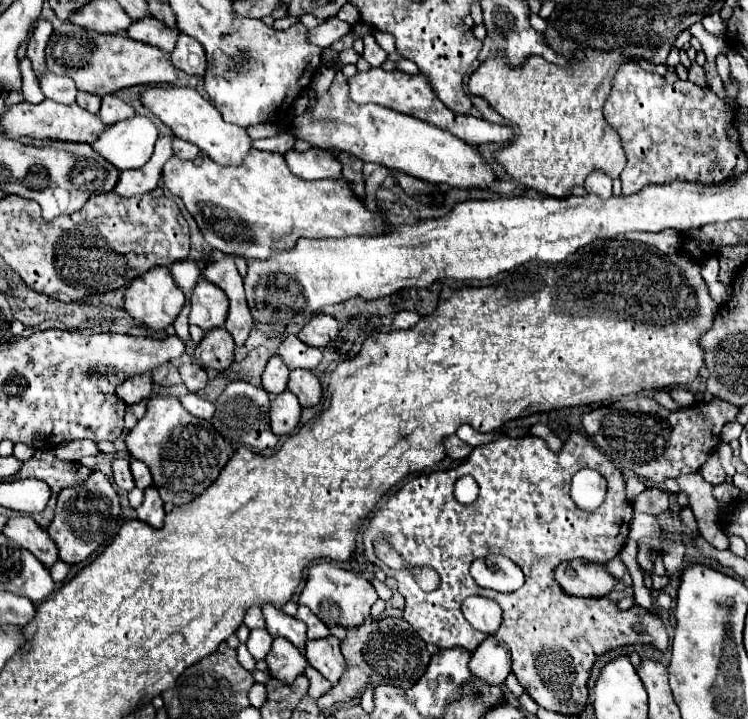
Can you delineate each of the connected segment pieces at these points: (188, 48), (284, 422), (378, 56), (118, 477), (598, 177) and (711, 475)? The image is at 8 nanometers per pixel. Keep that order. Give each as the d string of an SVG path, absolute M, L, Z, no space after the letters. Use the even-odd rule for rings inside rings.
M179 35L177 45L171 53L171 61L177 69L189 73L189 75L203 75L205 67L207 67L207 59L205 59L205 49L201 43L197 43L195 39L187 37L187 35Z
M287 389L281 395L275 395L271 401L269 417L271 417L271 431L275 435L291 433L297 427L299 417L301 417L301 405L295 393Z
M367 35L363 39L365 43L365 49L363 49L363 59L371 65L371 67L381 67L387 59L387 53L377 45L377 41L373 39L373 35Z
M115 461L113 463L113 479L119 485L121 491L131 491L135 487L131 471L129 471L129 461Z
M591 173L591 177L587 177L583 187L587 193L595 193L601 199L611 197L611 177L607 177L605 173Z
M715 451L709 453L709 457L707 457L707 461L705 461L705 465L701 467L699 473L701 473L703 479L705 479L707 483L711 483L711 485L719 485L719 483L723 483L723 481L727 479L727 475L725 475L721 463L719 463L719 455L717 455Z

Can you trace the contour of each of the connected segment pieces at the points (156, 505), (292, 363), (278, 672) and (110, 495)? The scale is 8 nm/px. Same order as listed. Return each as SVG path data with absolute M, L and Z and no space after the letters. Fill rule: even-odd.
M155 487L145 489L145 499L135 511L137 511L139 521L143 521L143 523L147 523L151 527L157 527L157 529L163 525L163 517L165 517L163 501L161 501L161 497L159 497Z
M287 335L279 345L279 355L289 369L315 369L323 359L321 349L305 345L297 335Z
M283 637L273 639L271 651L265 657L265 661L269 665L271 675L281 681L293 681L297 675L305 671L305 665L307 665L305 655L291 641Z
M93 471L91 477L81 485L81 491L61 491L59 493L55 519L47 527L47 533L59 549L59 559L69 565L75 565L75 563L85 561L109 537L115 535L117 517L119 517L119 497L113 485L101 471Z

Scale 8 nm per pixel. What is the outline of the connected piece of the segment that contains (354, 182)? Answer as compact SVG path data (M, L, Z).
M341 153L337 159L343 165L343 179L347 179L351 183L353 193L363 201L365 199L365 189L363 189L363 179L361 179L363 161L359 161L357 157L351 157L349 153Z

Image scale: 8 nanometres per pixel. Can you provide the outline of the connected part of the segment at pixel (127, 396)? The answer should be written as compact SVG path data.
M141 373L141 375L133 375L127 377L119 387L117 387L117 397L123 399L129 405L135 405L147 397L151 397L153 393L153 379L151 373Z

